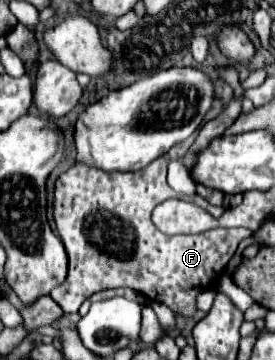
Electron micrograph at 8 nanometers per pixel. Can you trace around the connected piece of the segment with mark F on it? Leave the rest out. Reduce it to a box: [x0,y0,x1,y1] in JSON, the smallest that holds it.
[50,156,252,318]

